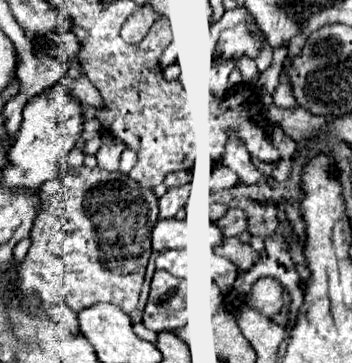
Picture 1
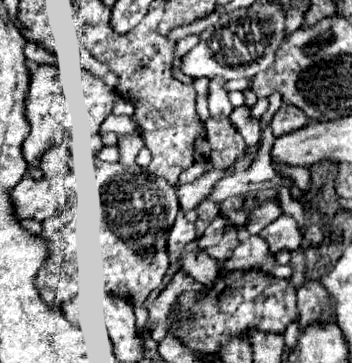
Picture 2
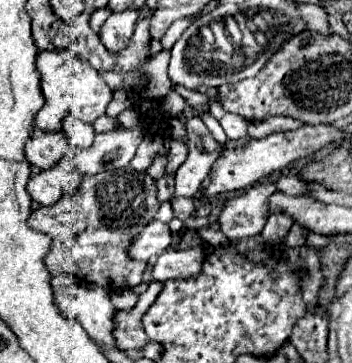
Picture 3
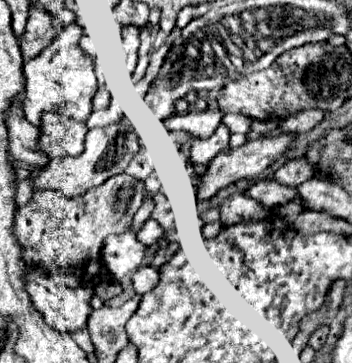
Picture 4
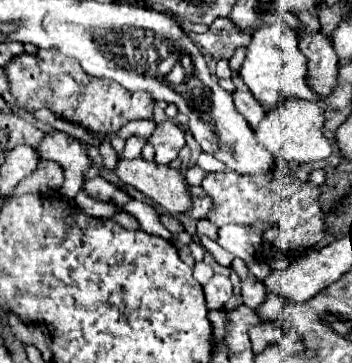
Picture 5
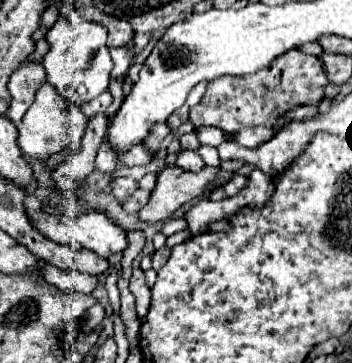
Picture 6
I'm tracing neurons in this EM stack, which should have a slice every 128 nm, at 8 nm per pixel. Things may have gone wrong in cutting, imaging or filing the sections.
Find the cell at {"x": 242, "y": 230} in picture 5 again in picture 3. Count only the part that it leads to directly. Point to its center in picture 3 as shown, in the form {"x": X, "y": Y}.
{"x": 147, "y": 245}

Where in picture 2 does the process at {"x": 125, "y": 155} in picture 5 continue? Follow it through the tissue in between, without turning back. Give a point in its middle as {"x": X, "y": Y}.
{"x": 255, "y": 114}

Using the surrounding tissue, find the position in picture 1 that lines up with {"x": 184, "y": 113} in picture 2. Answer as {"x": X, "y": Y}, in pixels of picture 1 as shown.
{"x": 164, "y": 114}

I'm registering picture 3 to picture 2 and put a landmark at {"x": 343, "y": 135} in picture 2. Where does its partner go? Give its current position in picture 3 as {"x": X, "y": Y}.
{"x": 329, "y": 136}

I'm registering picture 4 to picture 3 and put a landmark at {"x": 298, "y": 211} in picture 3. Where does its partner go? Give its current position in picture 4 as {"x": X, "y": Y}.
{"x": 305, "y": 207}

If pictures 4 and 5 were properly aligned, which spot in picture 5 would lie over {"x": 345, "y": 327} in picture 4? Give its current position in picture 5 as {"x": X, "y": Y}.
{"x": 12, "y": 331}

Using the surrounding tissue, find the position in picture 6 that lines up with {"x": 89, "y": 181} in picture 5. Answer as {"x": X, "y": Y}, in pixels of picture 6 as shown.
{"x": 262, "y": 181}

